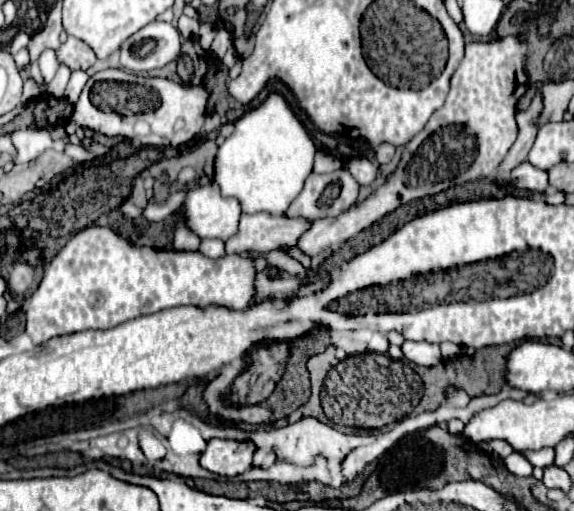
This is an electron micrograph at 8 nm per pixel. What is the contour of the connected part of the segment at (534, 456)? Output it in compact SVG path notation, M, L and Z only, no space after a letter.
M543 448L543 450L523 450L519 452L521 456L525 456L533 466L545 468L553 464L553 450L551 448Z

